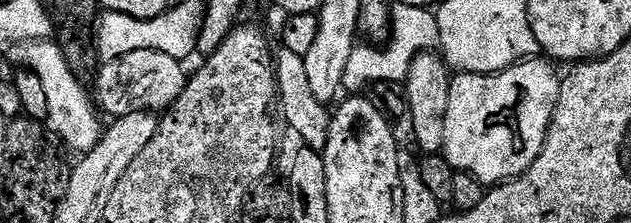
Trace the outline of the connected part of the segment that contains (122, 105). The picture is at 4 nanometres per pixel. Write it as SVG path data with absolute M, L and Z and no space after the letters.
M160 50L129 52L120 58L103 62L99 75L95 78L95 90L93 86L98 109L104 115L111 114L112 119L129 116L138 110L166 111L179 99L187 86L189 74L188 71L183 71L183 66L184 63L180 59L165 56L165 52Z

